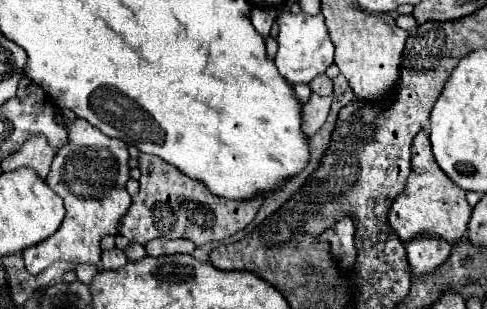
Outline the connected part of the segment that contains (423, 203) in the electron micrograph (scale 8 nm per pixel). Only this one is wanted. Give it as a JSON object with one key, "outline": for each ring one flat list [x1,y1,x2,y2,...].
{"outline":[[425,130,419,132,413,140,411,174,407,178,405,190,393,200,393,206,389,210,391,228,403,242,415,240,417,234,425,234,425,236,439,236,449,244,455,244,455,240,461,240,465,236,469,218,471,218,471,206,465,198,463,188,447,180,445,172,439,168,439,164,435,164,427,132]]}

